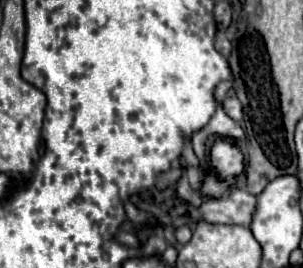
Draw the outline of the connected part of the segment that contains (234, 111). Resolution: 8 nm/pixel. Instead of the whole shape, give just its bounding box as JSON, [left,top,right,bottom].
[223,97,243,121]

